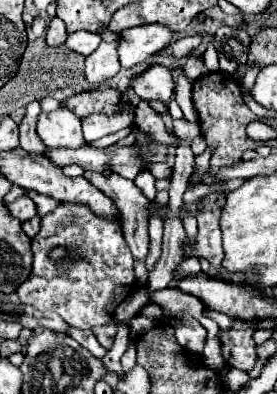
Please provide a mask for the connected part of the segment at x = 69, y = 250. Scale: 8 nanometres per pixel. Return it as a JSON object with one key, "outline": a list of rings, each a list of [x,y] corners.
{"outline":[[[71,202],[59,204],[53,212],[41,218],[41,232],[31,240],[33,244],[33,272],[27,282],[17,288],[21,304],[29,304],[41,312],[57,312],[69,326],[95,328],[113,322],[113,310],[129,296],[135,286],[133,256],[123,238],[121,226],[97,218],[87,206]]]}

